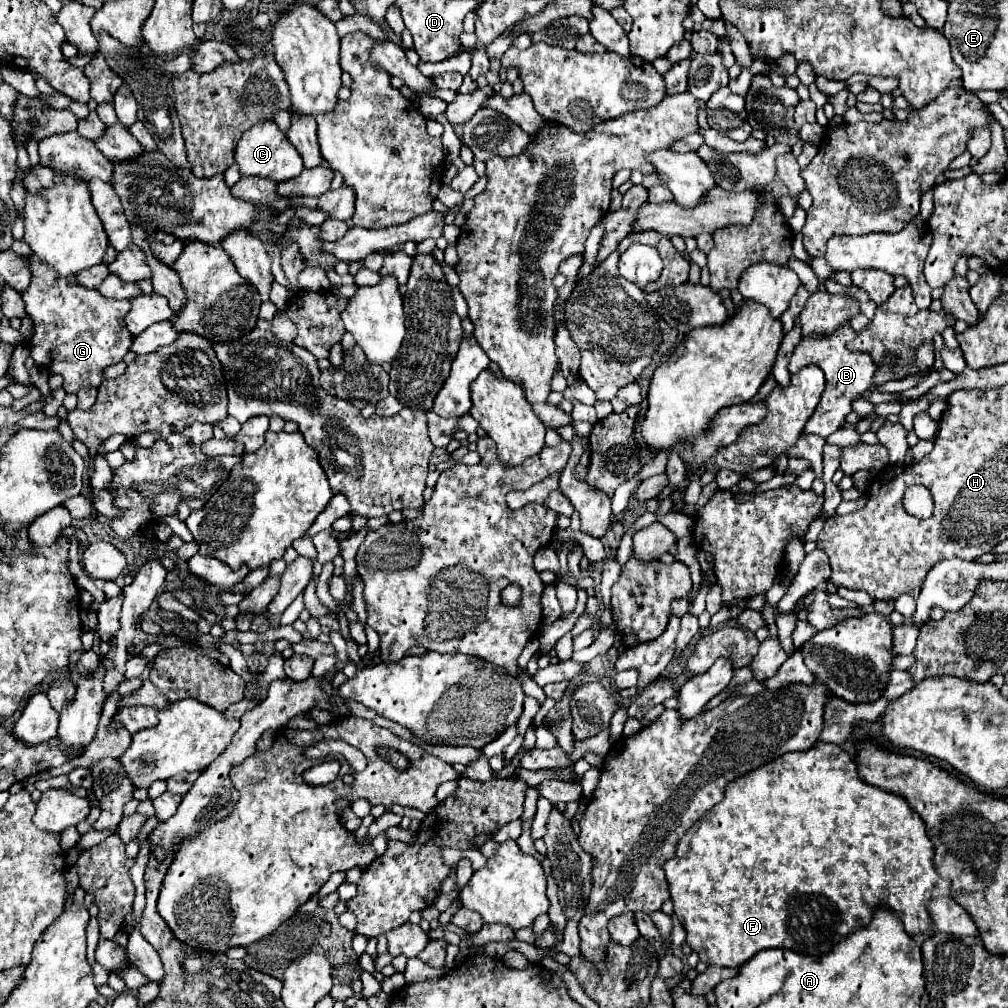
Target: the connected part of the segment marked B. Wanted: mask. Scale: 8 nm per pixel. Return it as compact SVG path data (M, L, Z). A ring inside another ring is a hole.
M846 322L844 326L836 328L832 334L810 334L804 336L802 342L798 342L796 350L792 352L788 370L794 374L800 368L808 366L808 364L816 364L824 370L826 374L826 390L812 414L812 418L808 418L808 426L804 426L804 434L818 434L828 438L832 432L836 432L842 424L846 414L852 412L850 402L856 400L864 390L868 390L872 386L872 376L876 372L876 364L872 362L870 354L860 354L860 352L850 352L846 348L848 342L852 342L856 338L856 332L852 330L852 326Z

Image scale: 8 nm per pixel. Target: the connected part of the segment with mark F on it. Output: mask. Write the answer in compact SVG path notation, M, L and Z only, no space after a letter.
M816 742L810 750L804 752L788 752L784 756L752 770L752 774L744 774L744 778L736 778L736 782L728 784L728 790L724 790L722 802L718 802L700 822L696 822L688 832L680 838L676 846L674 858L670 858L664 864L666 880L668 880L668 890L670 898L674 902L674 916L682 922L686 930L686 944L700 956L704 964L716 964L724 968L740 968L746 964L756 952L766 950L766 948L788 948L798 954L810 954L810 956L822 956L832 950L834 942L840 942L842 936L848 936L854 930L866 928L872 912L884 904L888 906L896 916L902 918L906 932L910 936L926 932L932 928L930 914L926 912L926 902L932 897L942 897L950 895L951 882L944 879L934 870L934 846L926 836L924 822L922 818L908 806L908 802L902 796L884 792L876 786L870 786L862 782L856 774L856 762L852 756L848 756L840 746L836 744L826 744L826 742Z

